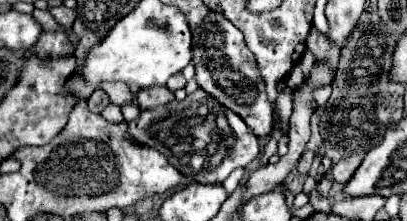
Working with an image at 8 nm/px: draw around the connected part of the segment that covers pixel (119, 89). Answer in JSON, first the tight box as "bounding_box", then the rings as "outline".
{"bounding_box":[102,84,132,108],"outline":[[[106,84],[106,88],[102,88],[102,90],[110,96],[110,102],[120,108],[132,104],[132,92],[130,92],[128,84]]]}

